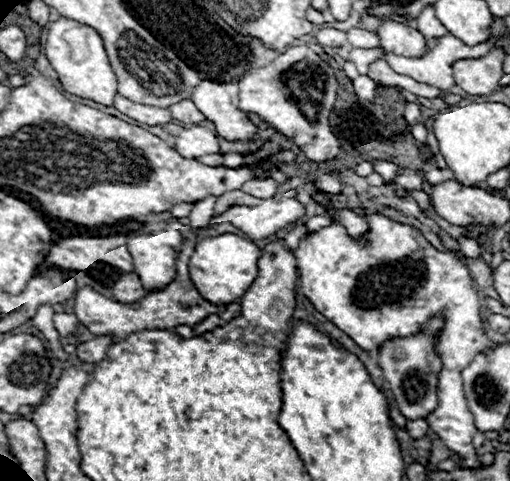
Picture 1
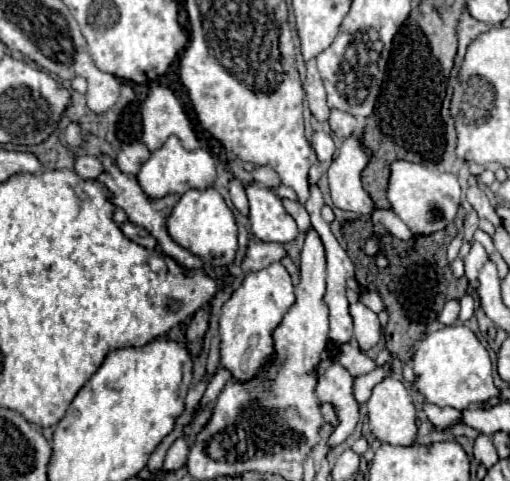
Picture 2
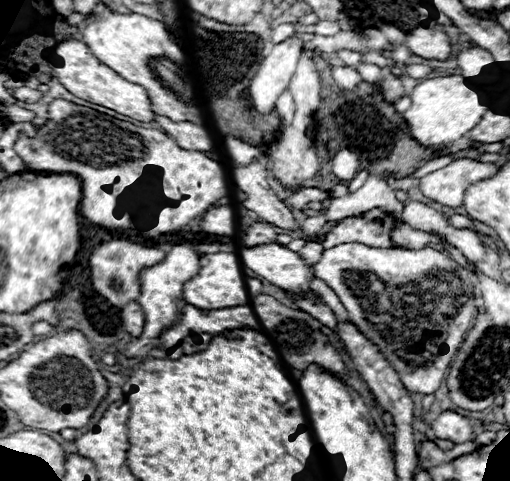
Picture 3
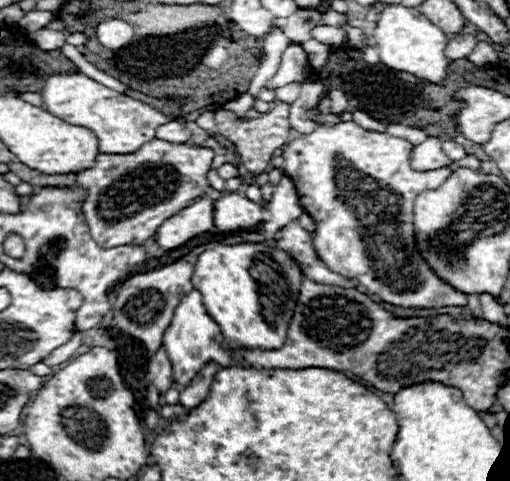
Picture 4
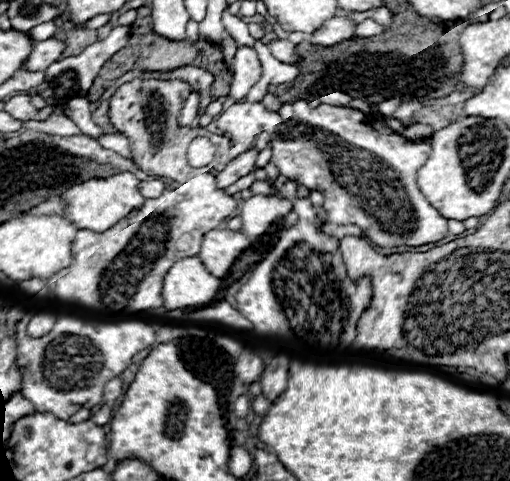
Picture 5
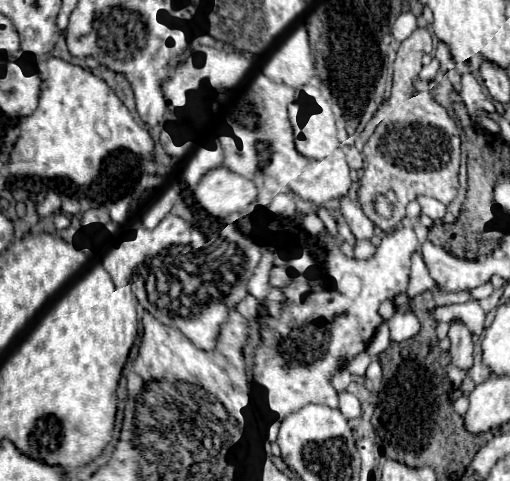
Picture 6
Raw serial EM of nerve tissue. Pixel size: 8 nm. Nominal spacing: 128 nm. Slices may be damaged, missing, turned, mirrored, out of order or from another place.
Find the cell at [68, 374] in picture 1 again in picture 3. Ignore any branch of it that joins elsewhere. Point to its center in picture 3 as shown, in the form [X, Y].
[107, 444]

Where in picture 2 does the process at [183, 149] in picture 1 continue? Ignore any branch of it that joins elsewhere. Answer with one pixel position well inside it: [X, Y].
[323, 143]

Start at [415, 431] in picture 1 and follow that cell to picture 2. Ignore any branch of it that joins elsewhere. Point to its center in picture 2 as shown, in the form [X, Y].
[175, 458]

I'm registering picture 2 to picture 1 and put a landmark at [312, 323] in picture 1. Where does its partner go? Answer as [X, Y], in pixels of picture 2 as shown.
[205, 327]

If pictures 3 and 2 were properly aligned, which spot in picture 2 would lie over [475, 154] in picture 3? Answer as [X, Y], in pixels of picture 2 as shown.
[426, 427]

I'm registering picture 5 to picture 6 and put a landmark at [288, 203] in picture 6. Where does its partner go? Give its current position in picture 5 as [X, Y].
[241, 222]

